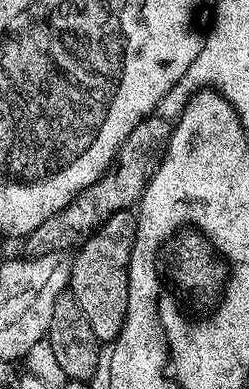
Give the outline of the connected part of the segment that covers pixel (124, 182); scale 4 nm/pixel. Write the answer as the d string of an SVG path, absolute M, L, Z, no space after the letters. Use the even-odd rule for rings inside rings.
M156 113L140 121L140 125L136 125L136 129L132 129L132 133L124 137L124 145L120 145L113 163L105 173L95 183L88 185L68 205L64 205L60 213L48 217L44 225L40 225L31 235L25 236L25 254L33 257L57 251L69 252L79 246L83 237L96 231L109 215L116 211L133 208L141 199L146 182L150 180L163 151L166 150L171 130L171 120L161 119Z

